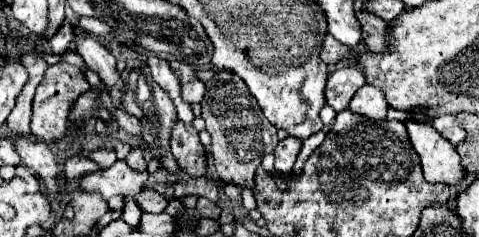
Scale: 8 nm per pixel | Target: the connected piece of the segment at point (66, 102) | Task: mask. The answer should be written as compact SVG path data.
M56 63L56 65L50 65L44 73L44 79L42 83L38 85L36 89L36 95L34 95L34 105L32 105L32 123L30 123L30 129L32 129L32 135L44 143L48 141L56 141L56 139L62 139L66 135L72 135L72 133L78 133L78 127L76 123L70 123L68 121L68 113L72 109L72 105L76 103L76 99L88 91L90 85L84 77L84 71L74 67L74 65L68 65L68 63Z

